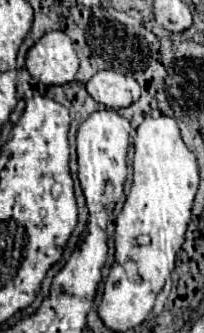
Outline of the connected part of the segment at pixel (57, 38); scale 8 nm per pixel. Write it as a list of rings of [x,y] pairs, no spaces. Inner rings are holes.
[[[64,32],[44,34],[26,56],[30,76],[48,86],[70,84],[78,72],[78,56]]]

